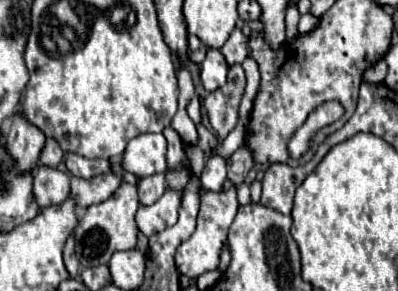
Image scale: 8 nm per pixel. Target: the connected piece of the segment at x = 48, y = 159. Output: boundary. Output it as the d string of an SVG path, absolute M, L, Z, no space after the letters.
M47 139L45 147L39 155L39 163L47 165L47 167L57 167L63 157L65 157L65 151L59 147L59 143L55 143L55 139Z

